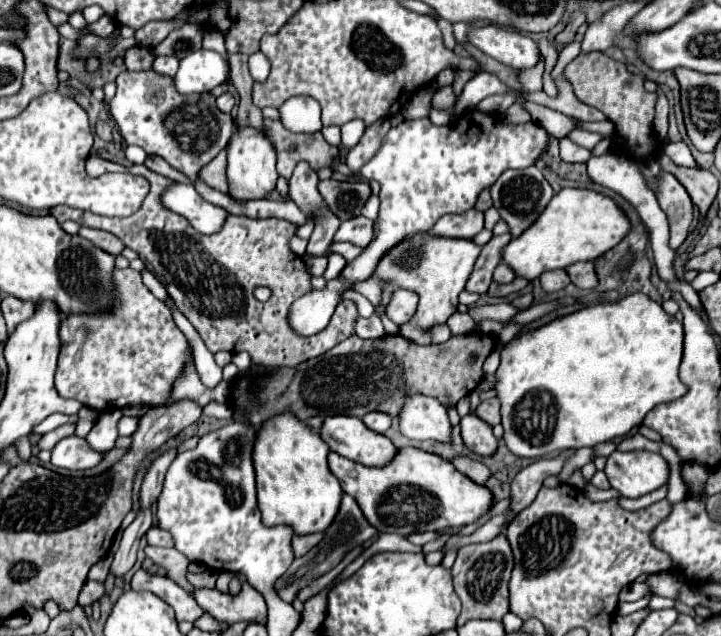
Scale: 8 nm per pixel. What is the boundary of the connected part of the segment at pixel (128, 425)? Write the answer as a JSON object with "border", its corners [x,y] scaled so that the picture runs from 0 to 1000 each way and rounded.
{"border":[[[171,654],[165,660],[165,682],[168,686],[182,686],[190,676],[190,667],[193,667],[190,654]]]}

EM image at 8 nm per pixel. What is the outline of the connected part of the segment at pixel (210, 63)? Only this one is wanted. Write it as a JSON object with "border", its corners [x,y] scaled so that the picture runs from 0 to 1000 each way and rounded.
{"border":[[[282,75],[251,94],[243,116],[243,135],[251,148],[290,145],[298,135],[315,129],[318,113],[318,97],[307,85]]]}

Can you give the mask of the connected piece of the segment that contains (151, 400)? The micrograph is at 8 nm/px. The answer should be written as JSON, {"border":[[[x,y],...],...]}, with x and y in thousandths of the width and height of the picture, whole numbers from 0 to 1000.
{"border":[[[157,425],[165,478],[129,494],[107,491],[87,497],[85,557],[76,585],[76,610],[87,626],[104,626],[129,645],[160,645],[176,638],[226,638],[240,601],[265,569],[262,541],[243,513],[237,487],[215,469],[196,443],[190,425]]]}

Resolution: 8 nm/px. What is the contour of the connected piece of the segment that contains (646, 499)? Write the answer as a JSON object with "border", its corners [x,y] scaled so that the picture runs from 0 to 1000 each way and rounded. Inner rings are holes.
{"border":[[[917,764],[914,770],[903,774],[883,785],[859,783],[859,796],[872,803],[883,803],[920,786],[925,777],[925,767]]]}

